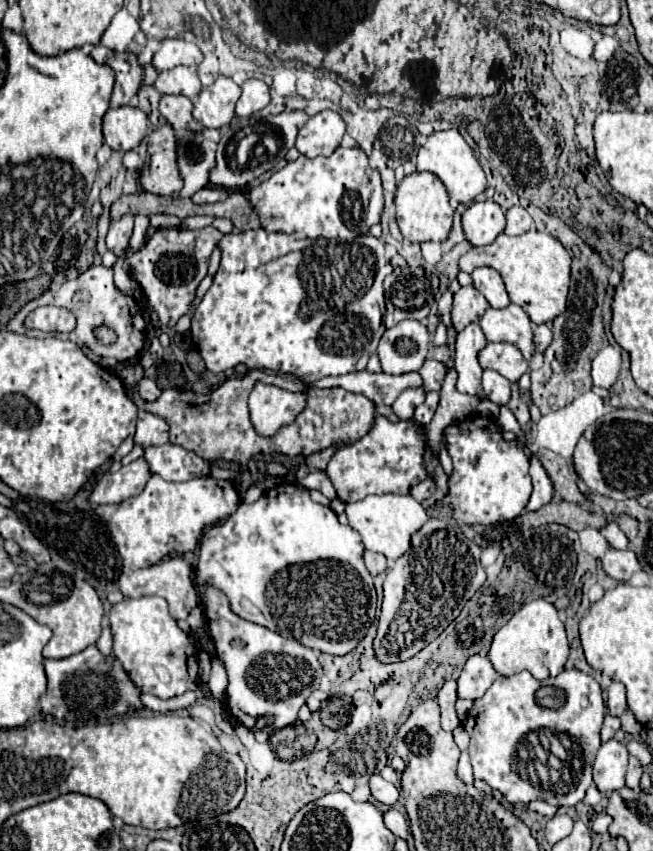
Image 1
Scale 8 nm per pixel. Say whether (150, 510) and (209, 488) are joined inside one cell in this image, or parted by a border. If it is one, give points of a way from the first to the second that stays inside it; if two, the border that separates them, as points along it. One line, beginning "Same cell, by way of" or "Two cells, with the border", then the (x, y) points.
Same cell, by way of (164, 523)

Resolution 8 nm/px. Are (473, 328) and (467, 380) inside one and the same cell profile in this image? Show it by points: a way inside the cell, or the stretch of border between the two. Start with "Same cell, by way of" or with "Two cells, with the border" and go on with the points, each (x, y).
Same cell, by way of (468, 333)

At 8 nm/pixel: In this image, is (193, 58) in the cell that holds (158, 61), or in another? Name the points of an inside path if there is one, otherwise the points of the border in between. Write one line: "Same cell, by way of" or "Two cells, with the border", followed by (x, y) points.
Same cell, by way of (175, 57)

